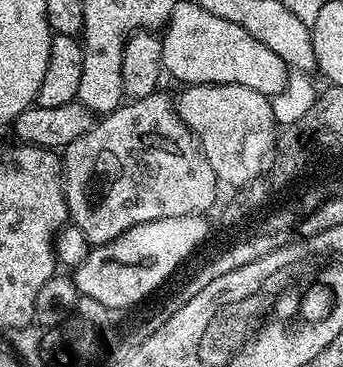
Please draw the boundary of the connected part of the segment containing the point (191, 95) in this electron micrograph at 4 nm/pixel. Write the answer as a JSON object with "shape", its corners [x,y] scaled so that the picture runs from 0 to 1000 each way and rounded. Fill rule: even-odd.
{"shape":[[[548,229],[528,245],[536,248],[507,267],[519,316],[571,373],[633,488],[644,499],[668,496],[682,512],[717,507],[717,488],[758,452],[784,387],[799,384],[808,332],[790,264],[694,229]]]}

